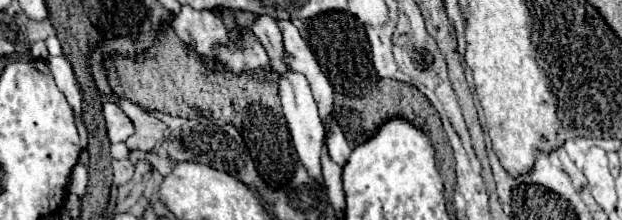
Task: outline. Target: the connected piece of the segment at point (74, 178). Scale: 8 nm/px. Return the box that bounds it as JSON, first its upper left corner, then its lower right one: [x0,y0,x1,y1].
[69,161,88,197]

